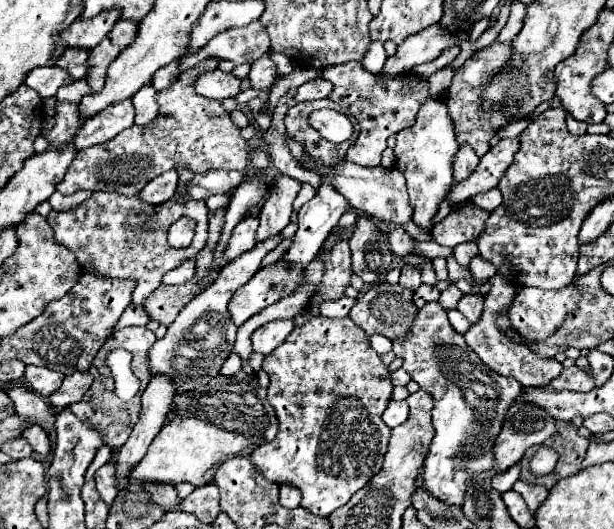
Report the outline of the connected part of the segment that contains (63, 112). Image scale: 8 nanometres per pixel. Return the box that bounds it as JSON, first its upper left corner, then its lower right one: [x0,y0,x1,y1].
[46,101,80,147]

